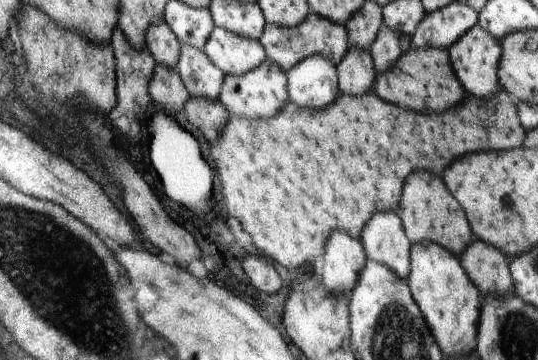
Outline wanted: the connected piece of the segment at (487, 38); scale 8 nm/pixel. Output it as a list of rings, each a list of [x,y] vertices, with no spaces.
[[[479,23],[461,37],[455,45],[449,46],[448,51],[452,67],[469,95],[489,99],[489,97],[493,97],[501,91],[503,87],[498,73],[503,49],[499,40],[495,39],[488,31],[485,31]]]

